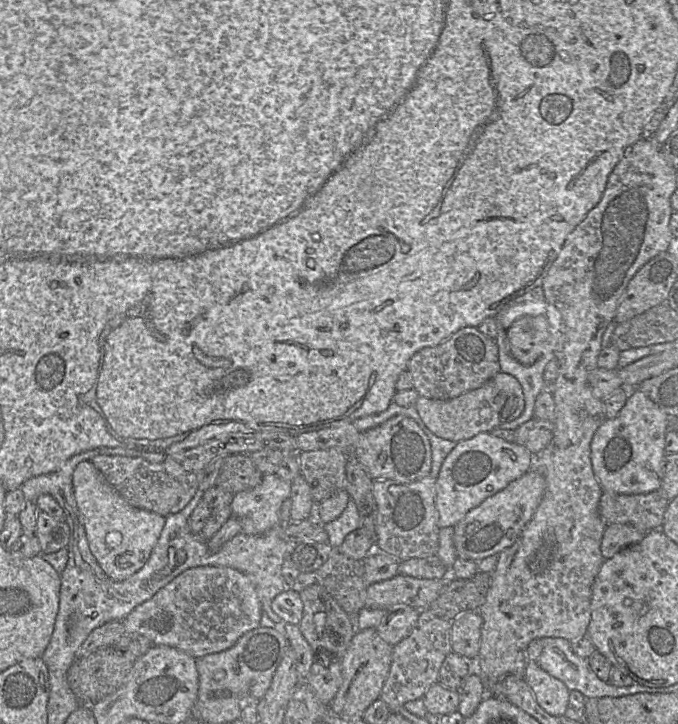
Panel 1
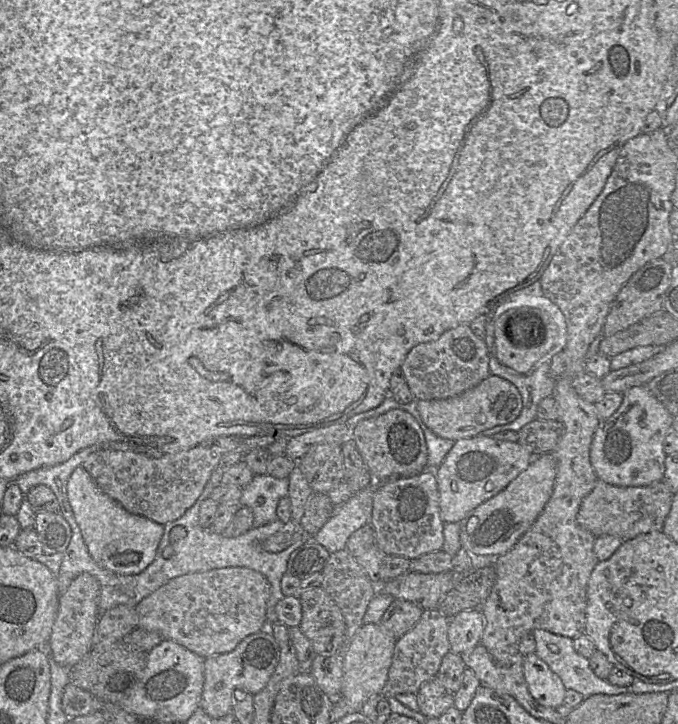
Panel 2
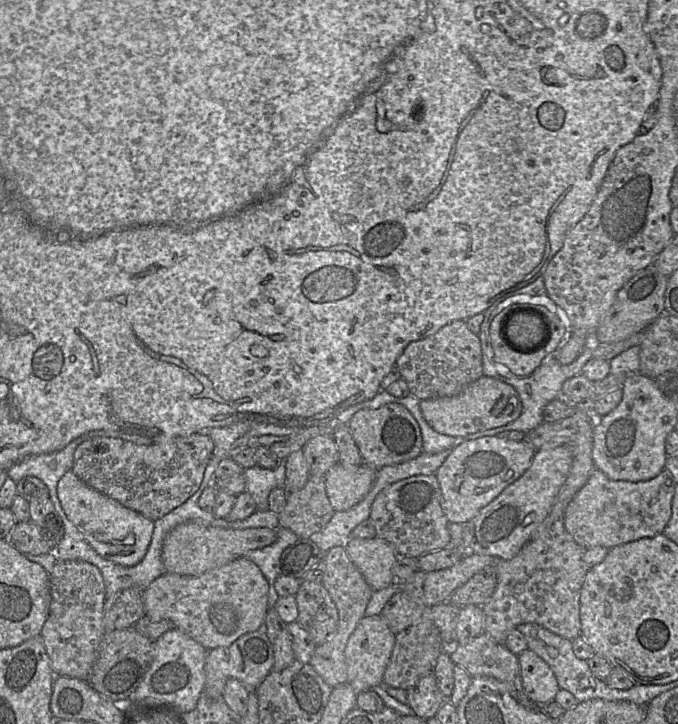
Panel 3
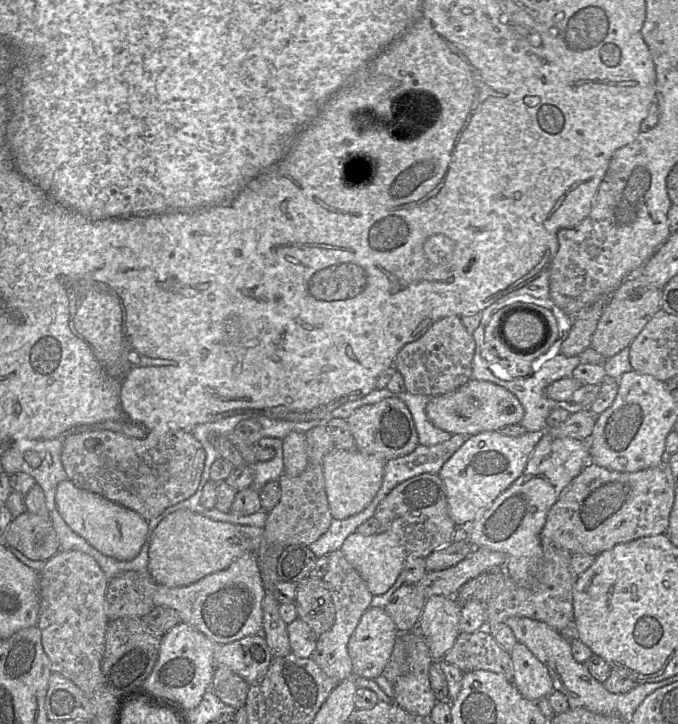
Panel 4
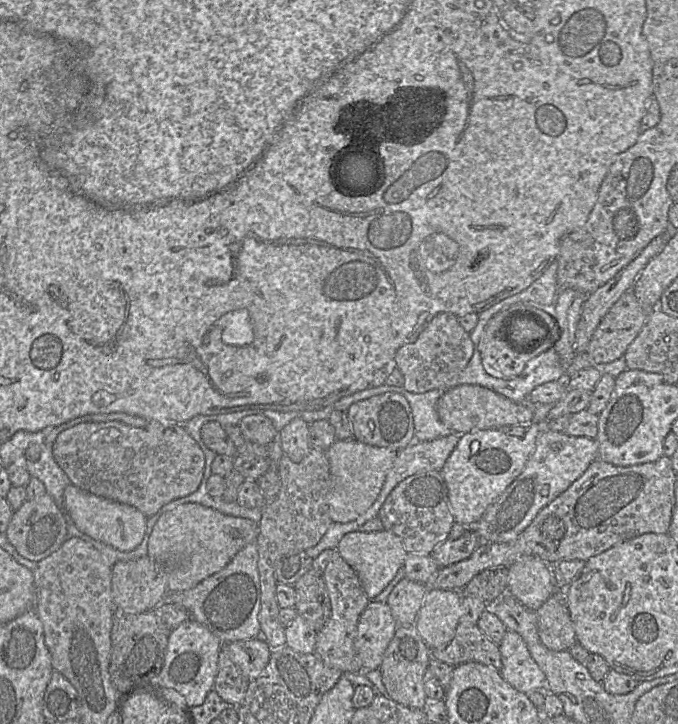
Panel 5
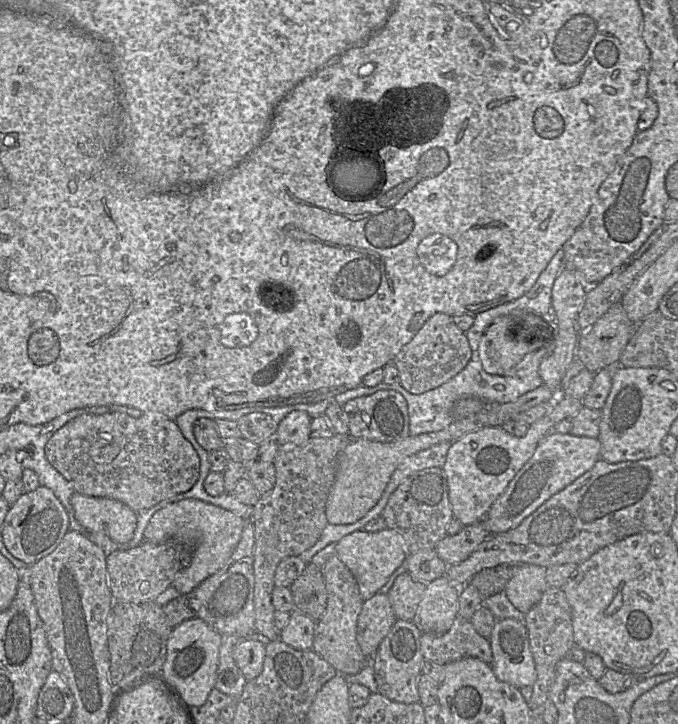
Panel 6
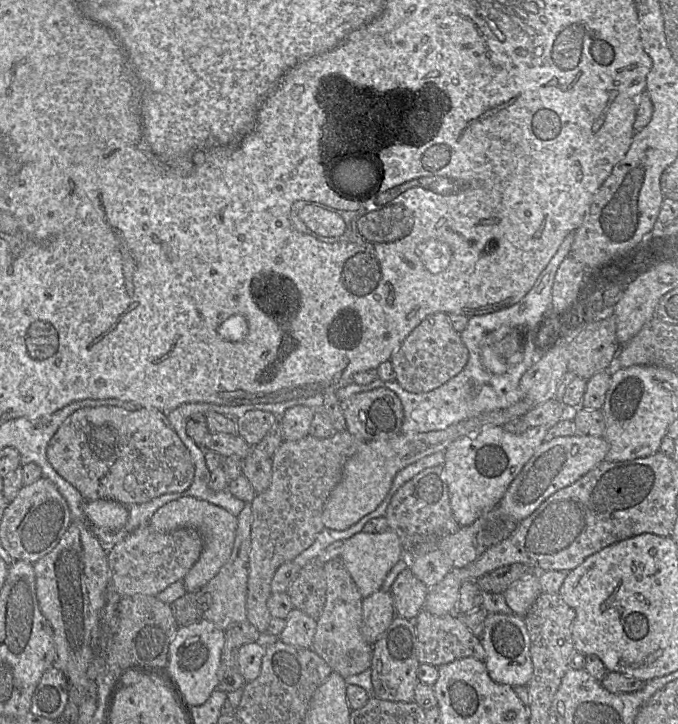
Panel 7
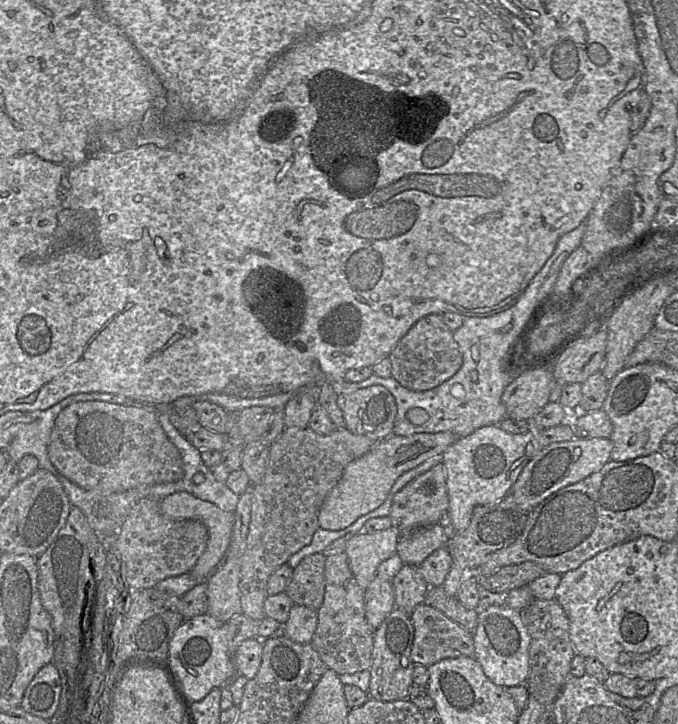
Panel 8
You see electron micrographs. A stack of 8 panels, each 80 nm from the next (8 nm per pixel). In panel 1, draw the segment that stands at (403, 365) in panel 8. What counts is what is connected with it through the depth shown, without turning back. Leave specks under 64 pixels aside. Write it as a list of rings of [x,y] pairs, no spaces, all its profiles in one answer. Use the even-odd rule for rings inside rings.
[[[464,327],[434,347],[417,351],[409,360],[413,389],[429,399],[450,400],[477,389],[500,372],[499,353],[495,340],[488,338],[476,327]]]

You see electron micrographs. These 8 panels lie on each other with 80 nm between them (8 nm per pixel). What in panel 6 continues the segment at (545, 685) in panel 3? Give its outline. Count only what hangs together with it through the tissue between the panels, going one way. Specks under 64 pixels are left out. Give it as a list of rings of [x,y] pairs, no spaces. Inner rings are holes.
[[[497,619],[489,641],[493,653],[491,667],[497,678],[517,688],[532,687],[537,672],[525,623]]]

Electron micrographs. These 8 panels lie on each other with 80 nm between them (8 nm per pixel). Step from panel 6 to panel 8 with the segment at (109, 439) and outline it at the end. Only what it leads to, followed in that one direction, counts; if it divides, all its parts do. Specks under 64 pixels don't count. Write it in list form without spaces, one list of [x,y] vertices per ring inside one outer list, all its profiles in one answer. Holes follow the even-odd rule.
[[[99,400],[73,403],[58,414],[50,434],[48,457],[59,473],[72,483],[102,496],[142,485],[177,482],[184,474],[181,455],[164,432],[154,410]]]

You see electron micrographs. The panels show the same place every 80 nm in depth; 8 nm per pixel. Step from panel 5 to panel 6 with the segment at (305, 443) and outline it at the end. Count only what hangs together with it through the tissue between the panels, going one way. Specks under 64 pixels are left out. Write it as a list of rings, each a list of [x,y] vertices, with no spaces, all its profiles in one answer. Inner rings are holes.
[[[295,410],[287,414],[278,424],[275,439],[280,446],[303,445],[310,437],[312,418],[302,410]]]

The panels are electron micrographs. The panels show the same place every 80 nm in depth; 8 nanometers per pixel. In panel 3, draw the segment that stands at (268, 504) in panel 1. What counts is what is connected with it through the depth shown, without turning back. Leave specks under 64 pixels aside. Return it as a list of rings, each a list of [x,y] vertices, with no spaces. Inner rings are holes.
[[[279,460],[274,469],[265,469],[259,465],[244,469],[245,492],[256,502],[257,511],[268,509],[268,496],[274,488],[284,488],[285,460]]]

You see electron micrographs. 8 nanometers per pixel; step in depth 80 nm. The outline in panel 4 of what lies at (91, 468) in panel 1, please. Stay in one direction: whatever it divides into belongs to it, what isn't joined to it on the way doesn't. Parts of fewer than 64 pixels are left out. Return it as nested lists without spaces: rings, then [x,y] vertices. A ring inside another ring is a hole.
[[[69,479],[57,485],[56,504],[67,525],[106,556],[132,560],[140,553],[146,541],[149,524],[138,512],[96,493],[80,489]]]

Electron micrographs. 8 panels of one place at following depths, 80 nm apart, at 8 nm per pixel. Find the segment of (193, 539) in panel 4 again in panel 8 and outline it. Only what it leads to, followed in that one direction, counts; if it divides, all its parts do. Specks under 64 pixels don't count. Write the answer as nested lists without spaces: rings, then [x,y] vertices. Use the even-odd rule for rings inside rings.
[[[185,491],[172,493],[160,501],[160,511],[171,520],[198,520],[208,529],[208,543],[195,566],[189,572],[198,582],[205,582],[223,561],[230,545],[235,515],[221,510],[215,504],[201,500]]]

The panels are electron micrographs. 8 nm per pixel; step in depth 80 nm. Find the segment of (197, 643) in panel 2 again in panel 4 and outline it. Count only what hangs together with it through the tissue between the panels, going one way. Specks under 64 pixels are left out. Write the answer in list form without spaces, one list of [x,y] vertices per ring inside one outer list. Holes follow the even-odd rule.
[[[256,551],[242,555],[226,569],[209,574],[193,584],[182,587],[159,585],[153,602],[155,606],[177,611],[182,622],[197,629],[215,644],[227,644],[255,635],[263,627],[264,595]]]

